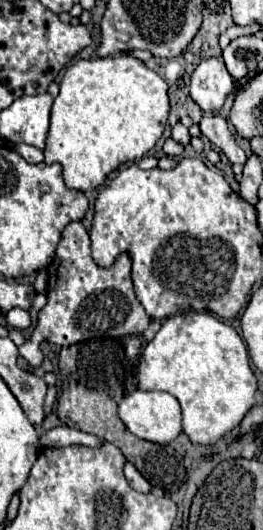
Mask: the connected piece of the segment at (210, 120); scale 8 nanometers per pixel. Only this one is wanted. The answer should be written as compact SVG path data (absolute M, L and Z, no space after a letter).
M204 114L200 120L200 130L210 142L219 148L230 162L246 164L246 154L244 150L236 144L234 136L229 131L228 124L222 116L218 114Z

